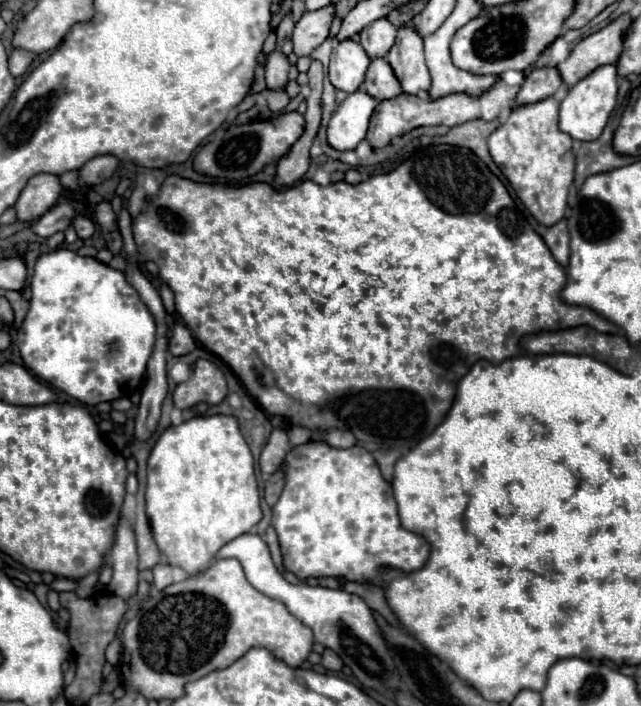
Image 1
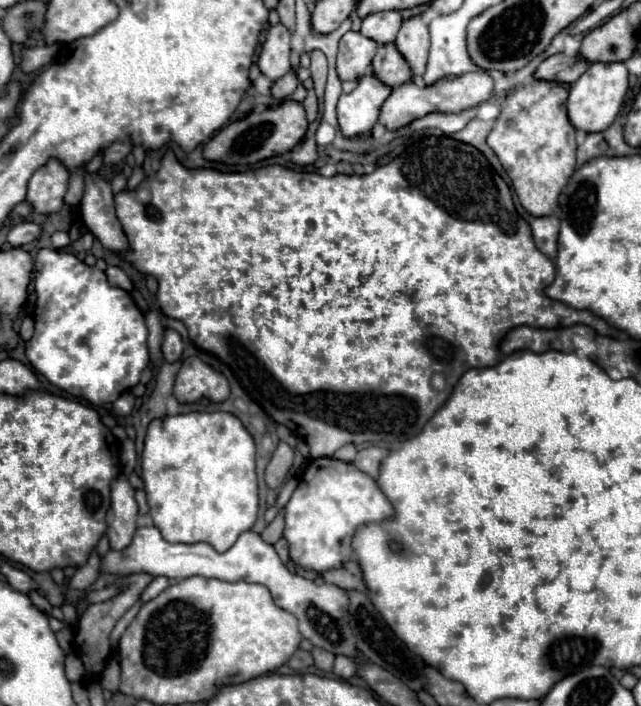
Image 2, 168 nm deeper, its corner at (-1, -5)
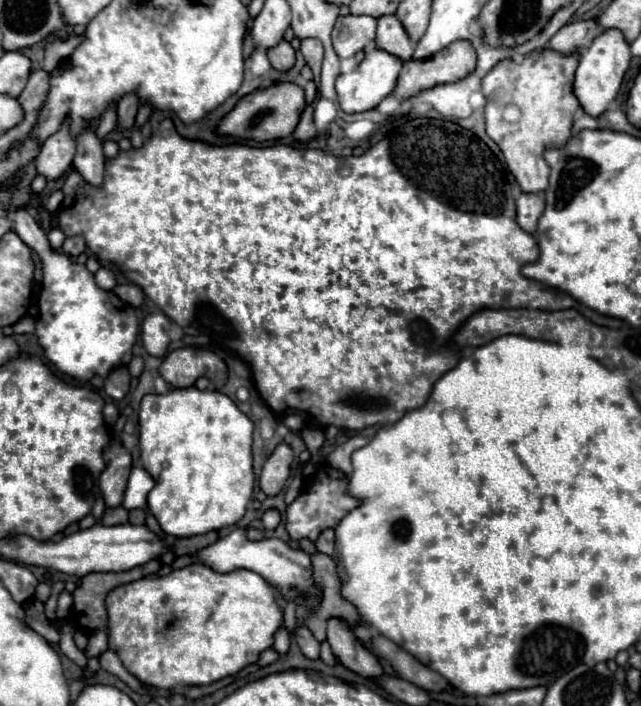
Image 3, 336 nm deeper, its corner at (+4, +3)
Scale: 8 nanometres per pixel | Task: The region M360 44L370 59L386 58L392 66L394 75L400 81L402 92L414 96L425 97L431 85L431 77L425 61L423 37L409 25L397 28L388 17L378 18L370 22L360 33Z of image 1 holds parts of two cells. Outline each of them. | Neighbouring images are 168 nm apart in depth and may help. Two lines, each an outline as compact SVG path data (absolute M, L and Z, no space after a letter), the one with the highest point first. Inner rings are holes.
M388 17L378 18L358 33L359 42L370 59L384 58L395 42L397 31Z
M409 25L398 28L395 42L386 60L400 81L402 92L425 97L431 85L431 77L425 61L423 37Z

